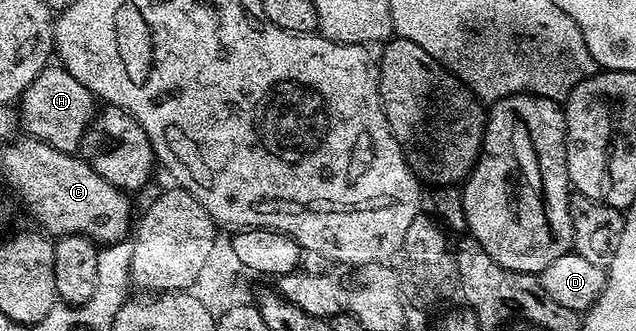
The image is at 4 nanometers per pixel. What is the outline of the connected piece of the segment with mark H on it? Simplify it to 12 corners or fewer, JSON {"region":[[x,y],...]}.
{"region":[[59,63],[19,98],[37,141],[76,153],[97,98]]}

